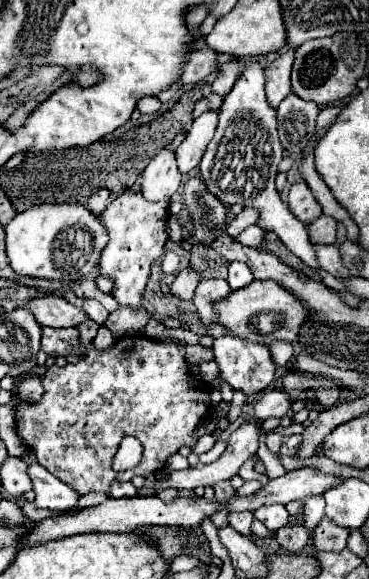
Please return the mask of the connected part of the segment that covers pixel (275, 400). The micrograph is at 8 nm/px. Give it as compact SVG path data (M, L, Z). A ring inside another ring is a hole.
M273 390L273 392L267 392L255 404L255 418L261 418L261 422L267 418L281 418L285 416L287 408L289 408L289 396L281 390Z

